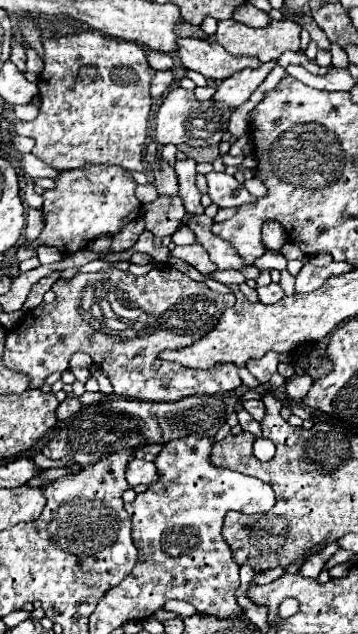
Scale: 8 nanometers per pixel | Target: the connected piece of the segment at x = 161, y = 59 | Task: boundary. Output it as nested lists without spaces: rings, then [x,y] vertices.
[[[147,52],[147,62],[149,66],[155,71],[171,70],[173,68],[173,60],[169,54],[163,54],[163,52]]]

